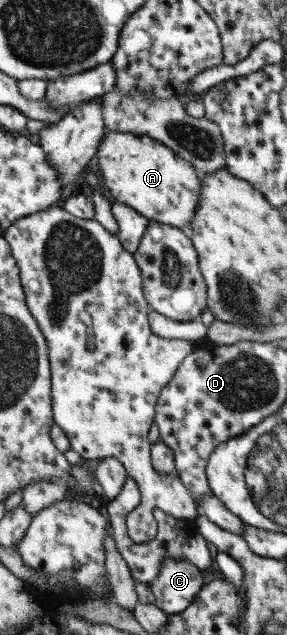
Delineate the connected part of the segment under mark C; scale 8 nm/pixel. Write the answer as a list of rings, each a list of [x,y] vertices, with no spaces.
[[[166,559],[158,578],[148,584],[155,597],[155,604],[168,615],[186,611],[207,582],[200,570],[186,559]]]

